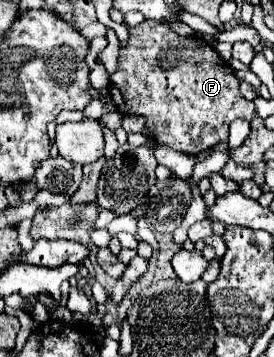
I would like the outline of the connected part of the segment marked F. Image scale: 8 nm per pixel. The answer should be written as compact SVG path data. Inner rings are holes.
M149 19L137 27L127 27L129 41L121 47L117 59L117 71L109 75L109 93L115 109L121 115L141 115L151 131L155 143L167 145L175 151L199 155L217 143L229 141L229 125L235 119L251 121L255 113L253 101L247 101L239 91L239 79L229 63L225 63L217 51L201 37L181 37L163 23L151 23Z

